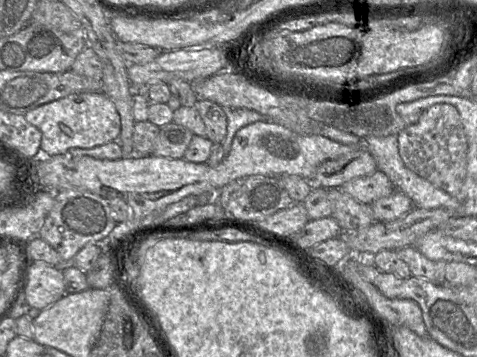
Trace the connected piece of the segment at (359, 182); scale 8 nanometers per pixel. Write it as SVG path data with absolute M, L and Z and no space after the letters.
M379 170L367 176L354 178L340 188L352 198L368 205L396 191L389 177Z

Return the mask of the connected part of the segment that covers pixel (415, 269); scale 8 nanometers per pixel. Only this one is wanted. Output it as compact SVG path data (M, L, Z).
M414 246L396 251L398 257L409 267L411 275L433 283L445 283L446 261L433 261L425 257Z

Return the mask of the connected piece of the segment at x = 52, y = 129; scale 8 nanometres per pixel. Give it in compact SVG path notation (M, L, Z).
M82 92L40 105L24 115L41 132L40 156L67 154L72 148L93 148L119 139L121 120L103 92Z

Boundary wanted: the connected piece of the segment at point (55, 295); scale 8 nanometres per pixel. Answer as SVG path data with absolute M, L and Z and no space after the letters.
M33 261L27 266L23 288L31 308L43 310L60 300L65 294L62 267L43 261Z

